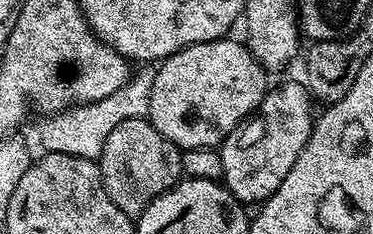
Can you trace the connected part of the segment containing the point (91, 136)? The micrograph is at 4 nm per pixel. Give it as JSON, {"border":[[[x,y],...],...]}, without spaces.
{"border":[[[149,65],[140,69],[143,70],[140,72],[138,70],[123,88],[118,88],[112,95],[107,95],[105,100],[95,101],[91,105],[76,105],[73,109],[46,118],[41,127],[42,148],[46,152],[98,160],[104,149],[105,139],[118,123],[123,123],[125,119],[147,117],[155,69]]]}

